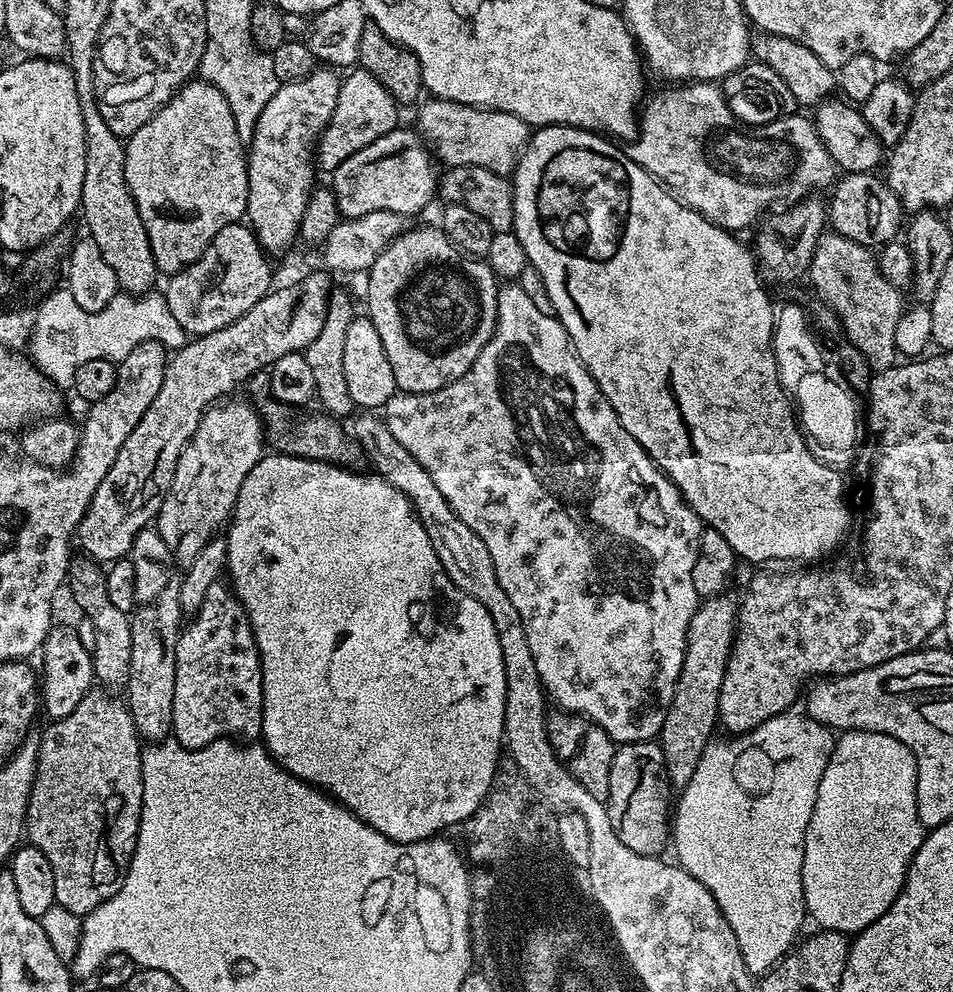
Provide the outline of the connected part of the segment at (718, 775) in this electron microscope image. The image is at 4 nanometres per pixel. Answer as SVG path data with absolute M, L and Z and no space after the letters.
M791 711L782 712L779 716L771 716L769 720L763 720L757 728L728 738L732 740L716 738L709 742L694 770L694 778L690 778L690 782L682 790L681 796L684 797L677 804L675 801L674 819L670 824L670 836L674 841L674 848L676 844L677 857L675 856L675 859L680 867L694 874L694 878L698 878L698 882L702 882L702 886L706 886L710 894L714 894L714 902L718 902L730 930L734 930L734 938L738 940L738 946L742 950L742 960L746 962L748 971L753 974L767 973L773 965L783 961L801 935L800 927L803 926L804 920L806 921L804 887L802 886L802 858L806 846L806 830L810 826L814 802L818 798L818 782L822 782L822 770L826 770L828 755L832 753L836 745L833 729L807 715L792 715Z

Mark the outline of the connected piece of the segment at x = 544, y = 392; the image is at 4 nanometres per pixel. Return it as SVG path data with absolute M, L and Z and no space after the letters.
M505 283L496 294L496 328L470 370L437 392L400 392L391 396L384 403L382 419L390 434L394 434L394 438L398 438L398 442L402 442L402 446L422 462L426 474L434 478L434 486L438 486L442 498L450 502L454 514L458 514L458 518L462 518L462 522L482 538L486 550L490 550L498 582L502 590L506 590L506 598L514 602L518 618L522 618L526 642L530 642L530 654L534 654L534 666L538 666L545 693L551 699L553 696L565 713L579 714L604 728L617 745L636 744L640 740L651 741L659 737L682 670L690 618L694 618L698 607L692 575L694 562L700 557L702 521L672 481L648 457L646 449L626 434L622 422L618 422L618 414L602 394L595 378L585 370L555 315L542 314L519 283Z

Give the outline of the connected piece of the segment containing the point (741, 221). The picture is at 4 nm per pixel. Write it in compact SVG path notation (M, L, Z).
M692 82L673 88L676 88L673 92L656 96L649 104L647 101L643 105L638 120L638 135L627 145L626 151L632 161L659 180L680 203L701 212L710 222L729 230L744 228L747 224L752 226L761 214L776 206L771 204L779 200L795 202L805 199L811 188L827 189L833 183L838 169L809 117L807 120L803 114L781 116L769 124L747 128L715 83Z

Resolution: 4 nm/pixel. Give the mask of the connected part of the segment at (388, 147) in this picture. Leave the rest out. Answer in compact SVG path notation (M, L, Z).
M400 131L388 132L370 146L350 154L346 162L330 173L330 187L336 195L341 217L353 220L386 210L411 218L431 202L432 196L434 200L438 192L438 168L434 157L415 131Z

